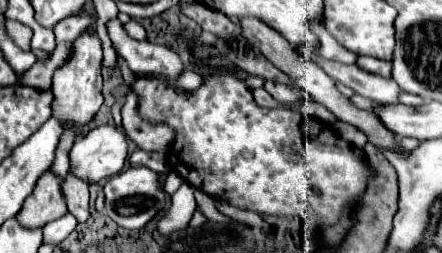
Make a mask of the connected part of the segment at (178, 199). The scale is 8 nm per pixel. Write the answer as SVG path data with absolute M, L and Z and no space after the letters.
M187 181L177 189L177 193L171 197L171 209L159 221L161 233L171 233L173 229L181 229L181 225L187 225L191 221L191 215L197 207L193 191L195 189Z

